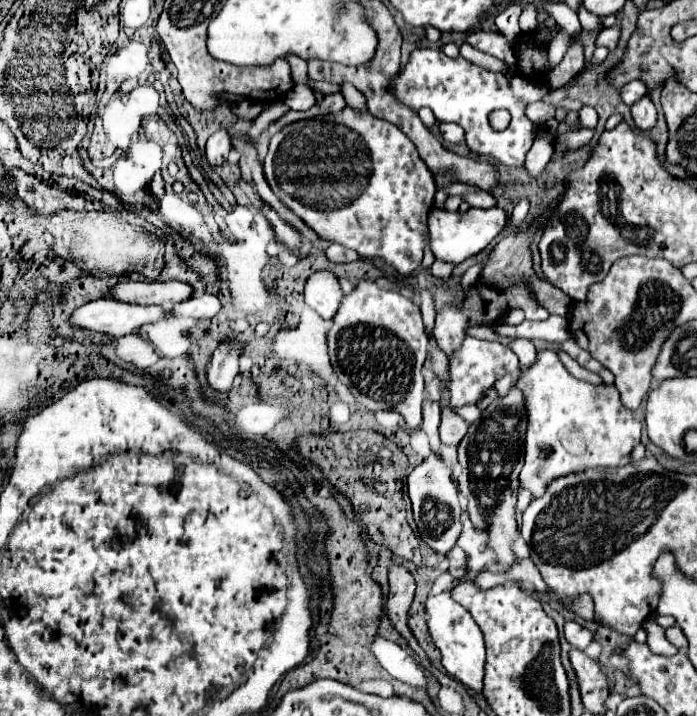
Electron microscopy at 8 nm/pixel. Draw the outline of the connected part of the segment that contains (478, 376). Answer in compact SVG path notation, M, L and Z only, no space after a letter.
M465 337L459 351L449 355L449 381L445 381L441 377L427 381L427 385L425 385L427 399L435 401L443 407L441 393L443 393L443 389L449 389L449 409L455 411L463 405L477 403L483 397L483 393L487 389L491 389L491 375L503 377L505 373L515 373L517 369L519 369L519 359L509 347L505 347L497 341L483 341L483 339L475 339L475 337Z

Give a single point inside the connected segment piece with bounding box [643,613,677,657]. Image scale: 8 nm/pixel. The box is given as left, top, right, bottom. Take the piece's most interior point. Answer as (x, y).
(656, 639)

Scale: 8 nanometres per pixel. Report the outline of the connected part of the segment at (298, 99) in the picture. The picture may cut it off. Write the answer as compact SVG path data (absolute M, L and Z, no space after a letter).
M295 85L287 95L285 95L285 105L295 111L307 111L315 105L313 91L307 85Z

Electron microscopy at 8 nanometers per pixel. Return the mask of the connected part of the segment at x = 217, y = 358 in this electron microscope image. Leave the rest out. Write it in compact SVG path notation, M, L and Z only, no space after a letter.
M229 343L221 345L209 363L207 369L207 381L209 387L215 391L229 391L233 379L239 375L239 355L241 355L241 345L239 343Z

